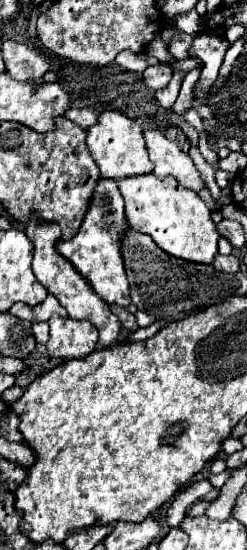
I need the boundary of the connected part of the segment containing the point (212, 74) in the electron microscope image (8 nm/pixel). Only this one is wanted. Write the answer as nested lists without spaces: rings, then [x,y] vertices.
[[[198,35],[192,43],[192,47],[188,49],[190,55],[198,57],[204,61],[204,69],[200,73],[200,79],[198,79],[198,89],[196,93],[198,95],[204,95],[208,93],[208,89],[212,87],[212,83],[216,81],[218,77],[218,69],[224,61],[224,55],[226,51],[230,49],[230,43],[226,37],[218,37],[218,35]]]

